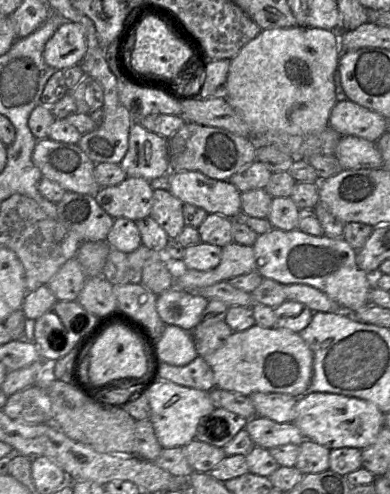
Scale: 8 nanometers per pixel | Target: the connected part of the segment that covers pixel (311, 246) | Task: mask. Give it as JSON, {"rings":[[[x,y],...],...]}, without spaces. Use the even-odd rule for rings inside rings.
{"rings":[[[273,228],[258,236],[253,249],[257,271],[264,279],[272,279],[283,285],[312,286],[325,293],[339,305],[340,310],[346,312],[356,312],[370,305],[369,291],[374,276],[358,267],[357,250],[343,238],[313,236],[300,229],[283,231]]]}

